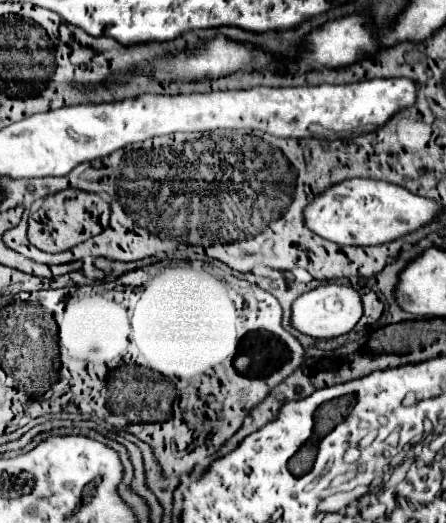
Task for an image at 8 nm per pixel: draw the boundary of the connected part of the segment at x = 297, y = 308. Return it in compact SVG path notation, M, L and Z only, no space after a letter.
M322 284L310 292L300 294L292 302L290 326L300 334L306 334L312 338L336 338L336 336L348 334L358 324L360 318L362 318L362 300L358 290L354 290L352 286Z

